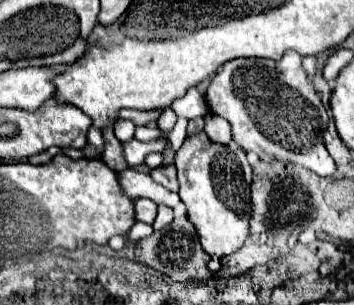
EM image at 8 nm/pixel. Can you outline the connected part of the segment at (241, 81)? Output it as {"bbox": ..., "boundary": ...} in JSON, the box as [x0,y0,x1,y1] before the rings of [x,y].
{"bbox":[205,51,337,177],"boundary":[[[287,51],[281,61],[227,61],[213,77],[205,99],[211,113],[221,115],[231,123],[233,143],[243,151],[255,151],[263,159],[299,163],[321,177],[335,175],[337,165],[325,149],[321,133],[327,129],[329,117],[301,67],[299,53]]]}

